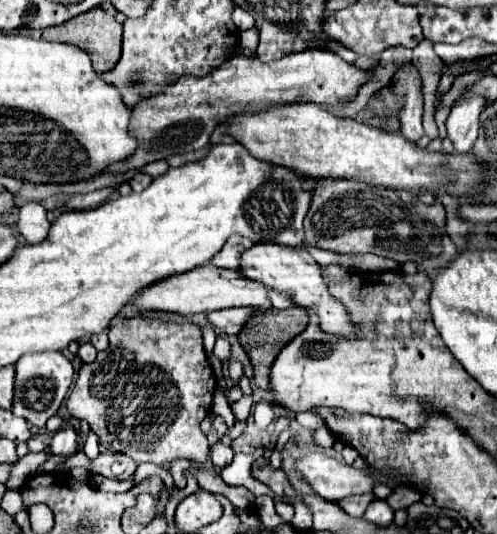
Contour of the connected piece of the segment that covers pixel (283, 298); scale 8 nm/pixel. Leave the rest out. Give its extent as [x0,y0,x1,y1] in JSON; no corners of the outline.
[268,290,296,309]

